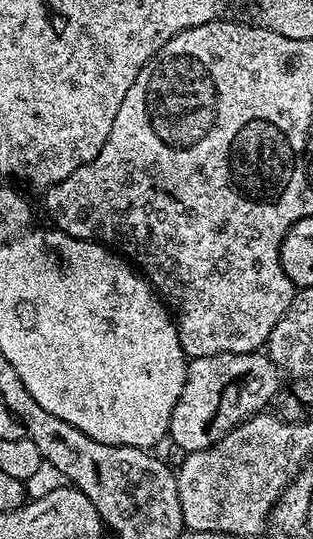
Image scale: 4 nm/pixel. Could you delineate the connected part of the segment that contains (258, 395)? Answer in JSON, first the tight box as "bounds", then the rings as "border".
{"bounds":[169,352,282,454],"border":[[[219,352],[189,360],[182,395],[171,411],[169,440],[185,454],[210,448],[233,427],[263,412],[282,387],[282,374],[267,354]]]}

